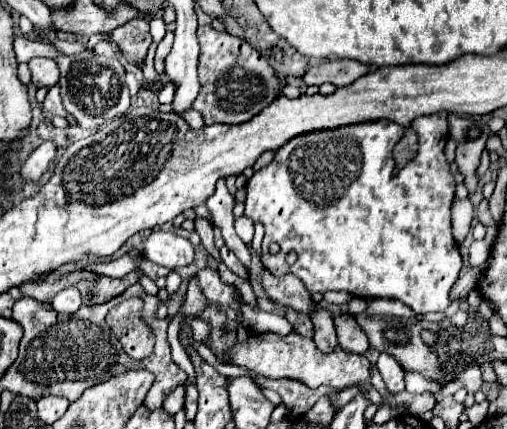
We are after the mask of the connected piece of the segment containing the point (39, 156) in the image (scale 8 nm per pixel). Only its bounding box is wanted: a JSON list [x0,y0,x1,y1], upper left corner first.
[19,140,57,184]

